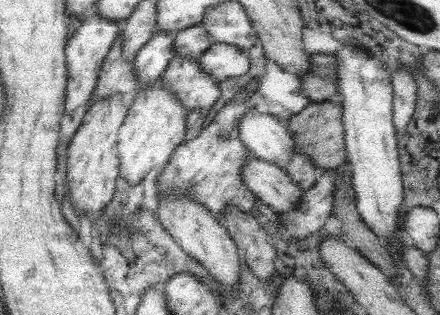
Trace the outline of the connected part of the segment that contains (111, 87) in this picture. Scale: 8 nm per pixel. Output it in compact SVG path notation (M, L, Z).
M120 34L101 61L88 106L91 106L93 101L99 101L99 98L109 98L114 92L120 94L123 105L129 108L136 92L136 80L132 60L127 60L121 54Z

